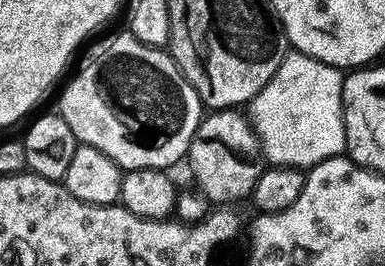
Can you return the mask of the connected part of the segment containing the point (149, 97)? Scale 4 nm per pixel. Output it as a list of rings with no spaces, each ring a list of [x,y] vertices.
[[[108,35],[84,55],[76,76],[60,95],[58,113],[70,125],[77,144],[102,149],[125,172],[142,169],[172,169],[188,154],[202,118],[202,104],[194,85],[186,81],[183,71],[167,50],[151,47],[132,35]]]

